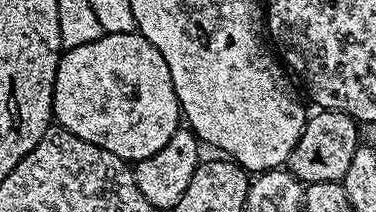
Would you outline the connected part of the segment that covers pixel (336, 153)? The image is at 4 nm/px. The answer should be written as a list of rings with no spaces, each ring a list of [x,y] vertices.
[[[319,109],[308,118],[297,145],[293,145],[293,153],[287,158],[286,166],[304,185],[315,182],[340,182],[353,162],[353,153],[360,145],[360,124],[340,111]]]

